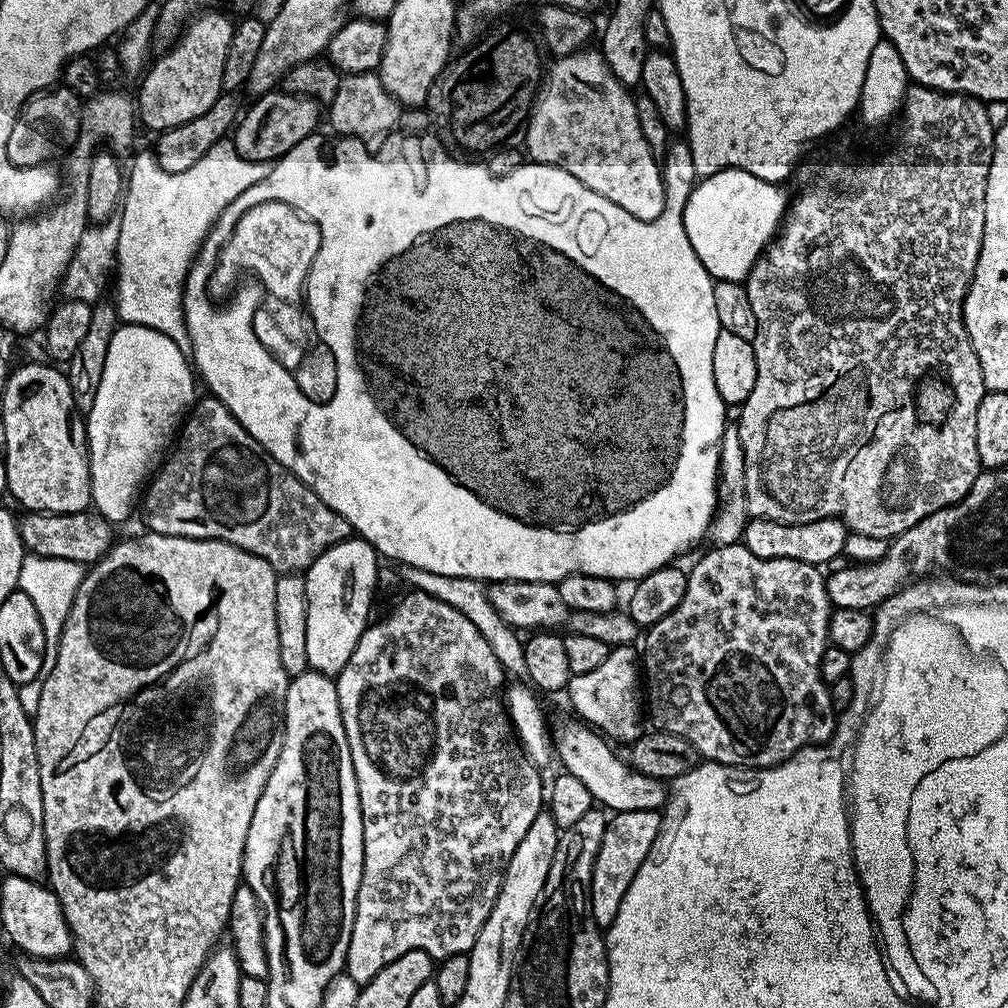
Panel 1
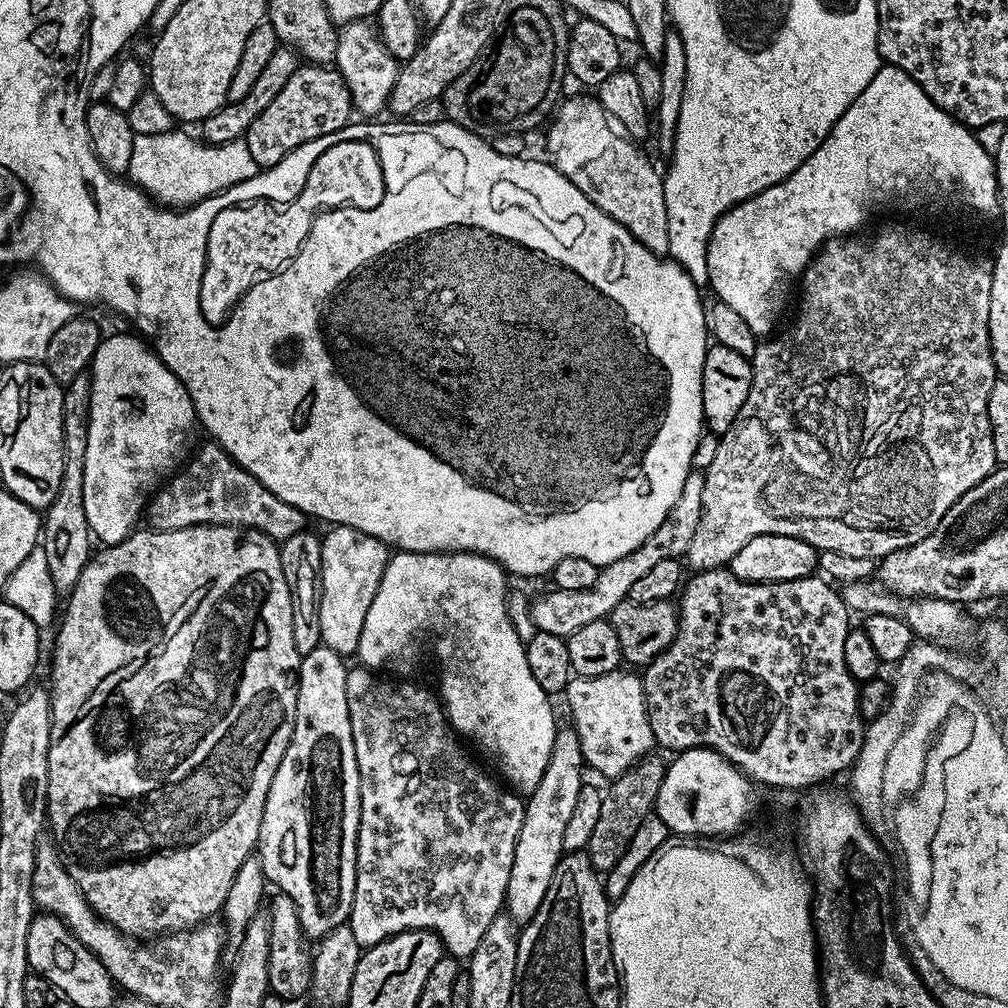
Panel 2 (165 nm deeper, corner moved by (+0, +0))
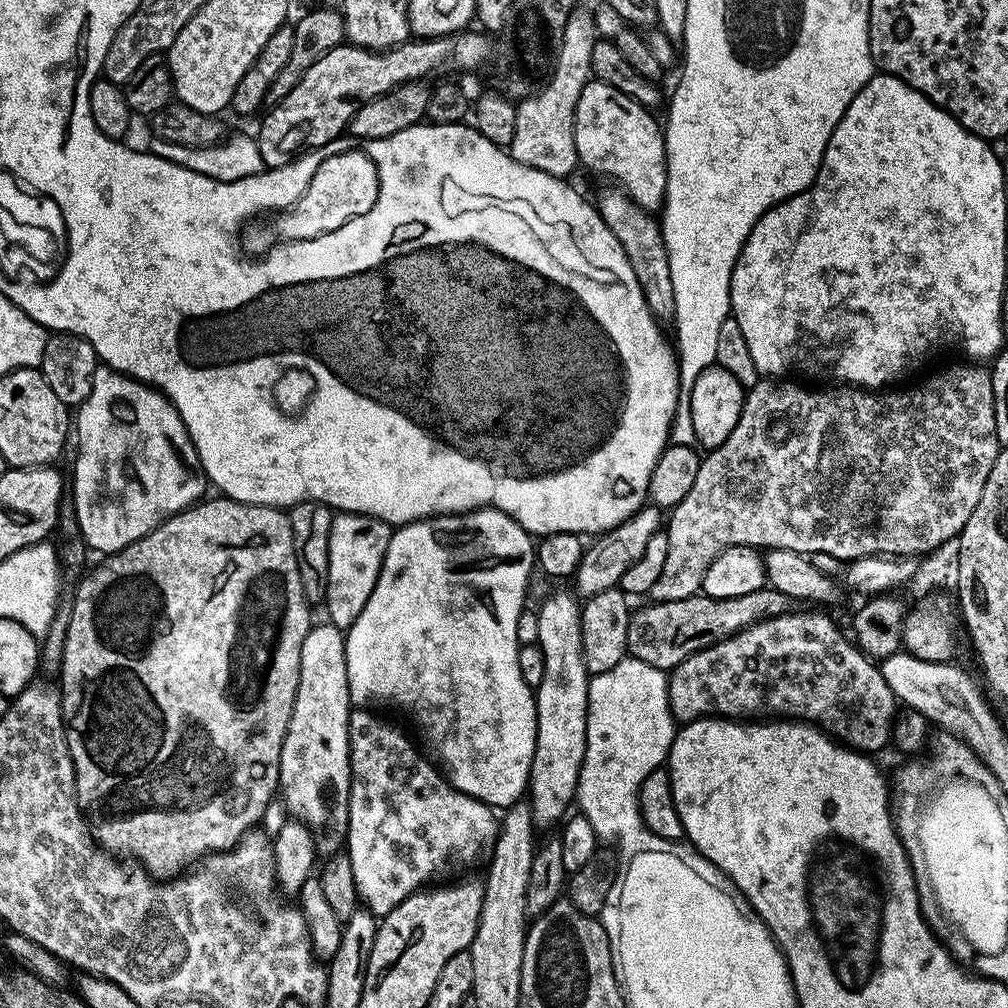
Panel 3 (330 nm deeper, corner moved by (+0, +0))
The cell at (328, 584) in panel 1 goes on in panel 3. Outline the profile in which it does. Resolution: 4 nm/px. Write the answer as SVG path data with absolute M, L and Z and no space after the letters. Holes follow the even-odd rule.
M336 512L333 515L330 526L330 578L322 604L328 607L327 619L335 628L347 630L358 622L358 614L362 614L378 582L393 531L393 525L382 518L357 512Z

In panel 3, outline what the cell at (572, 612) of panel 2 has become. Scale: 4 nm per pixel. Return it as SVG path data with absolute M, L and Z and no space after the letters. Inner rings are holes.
M645 506L635 512L626 522L614 526L606 533L597 535L593 539L596 541L593 544L589 543L584 549L584 557L574 577L577 588L575 591L581 597L587 598L594 594L602 594L602 590L617 587L622 574L626 574L626 570L630 570L630 566L634 566L634 562L638 562L638 558L642 556L642 550L646 550L650 538L654 538L654 534L661 531L662 516L660 520L660 515L662 515L660 508Z

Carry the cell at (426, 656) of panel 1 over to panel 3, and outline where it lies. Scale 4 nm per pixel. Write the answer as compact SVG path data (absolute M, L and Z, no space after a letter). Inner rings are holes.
M356 710L348 718L348 750L352 758L352 793L348 799L348 839L346 841L346 854L350 858L350 864L354 866L354 882L356 883L357 897L362 901L363 907L369 908L377 918L389 916L407 898L421 891L429 883L428 880L435 872L440 872L451 860L457 860L460 864L468 864L479 852L487 853L496 844L496 831L498 829L497 813L488 804L483 804L478 798L462 794L449 780L444 779L444 773L423 751L412 745L412 740L400 728L379 720L368 710Z

